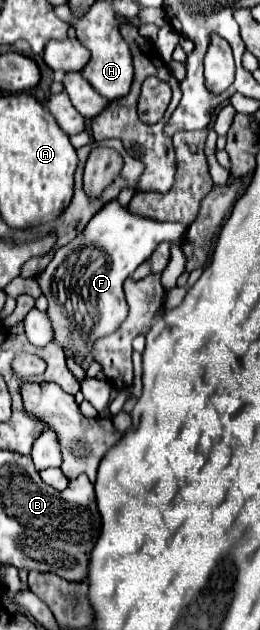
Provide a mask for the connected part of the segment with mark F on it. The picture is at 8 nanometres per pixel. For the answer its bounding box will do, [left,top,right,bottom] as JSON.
[38,200,186,364]

